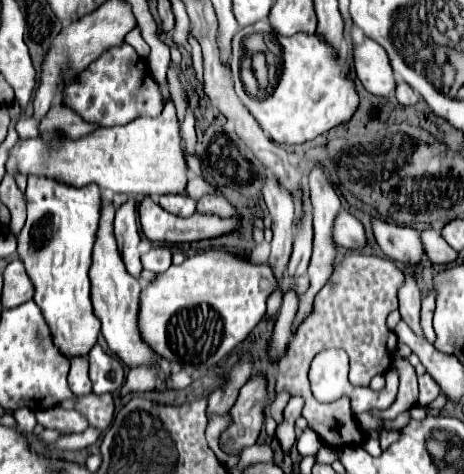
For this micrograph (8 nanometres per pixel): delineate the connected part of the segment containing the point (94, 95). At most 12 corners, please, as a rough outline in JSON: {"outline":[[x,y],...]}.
{"outline":[[132,45],[106,49],[62,103],[86,123],[126,125],[164,107]]}

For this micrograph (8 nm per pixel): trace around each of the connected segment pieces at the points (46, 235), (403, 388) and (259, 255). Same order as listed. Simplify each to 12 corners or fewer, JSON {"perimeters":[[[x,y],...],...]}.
{"perimeters":[[[28,177],[16,235],[34,303],[66,357],[100,335],[94,185]],[[394,357],[400,391],[386,411],[370,411],[382,419],[394,419],[418,399],[418,377],[408,359]],[[264,230],[264,241],[250,253],[254,264],[267,263],[270,255],[272,230]]]}

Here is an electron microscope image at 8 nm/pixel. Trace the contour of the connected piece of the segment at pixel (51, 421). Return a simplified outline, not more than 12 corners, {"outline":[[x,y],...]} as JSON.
{"outline":[[60,407],[34,411],[38,425],[62,435],[82,433],[88,421]]}

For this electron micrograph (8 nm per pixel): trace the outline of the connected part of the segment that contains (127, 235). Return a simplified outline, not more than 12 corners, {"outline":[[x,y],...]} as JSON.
{"outline":[[136,199],[116,209],[114,233],[126,271],[142,271]]}

